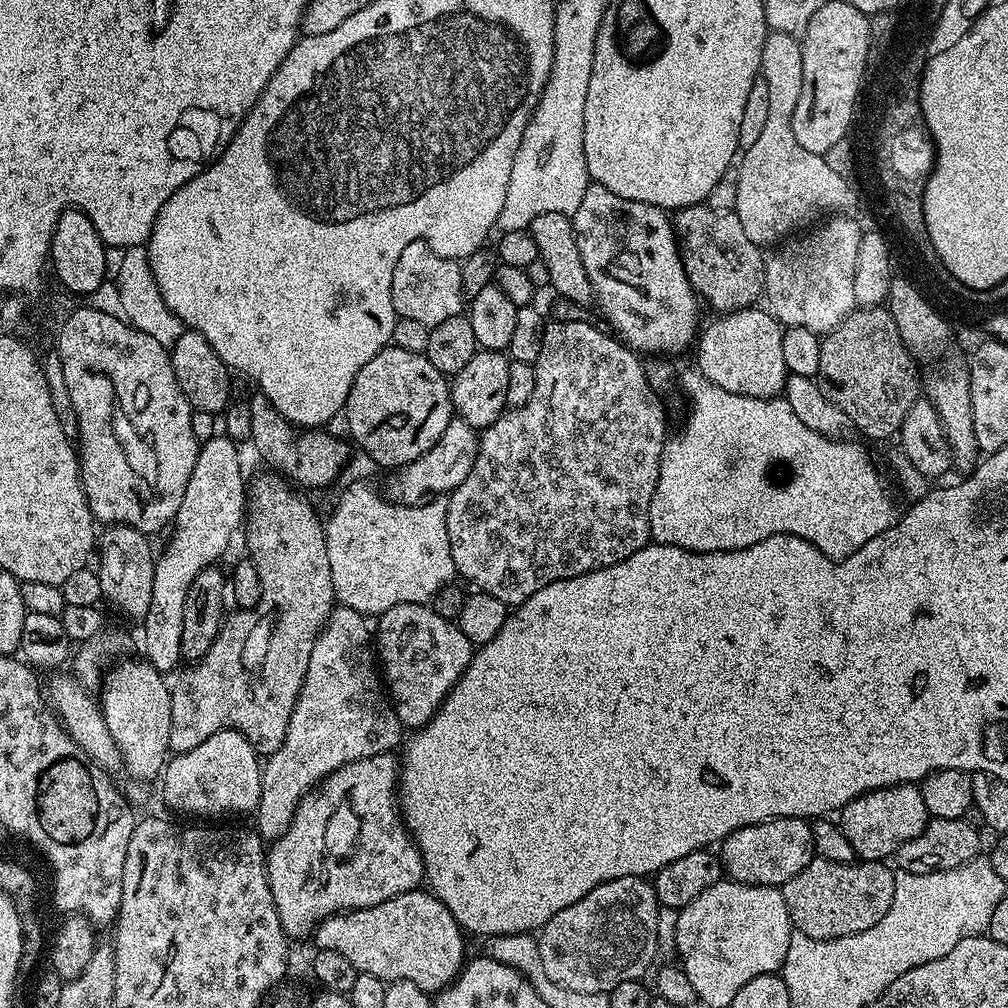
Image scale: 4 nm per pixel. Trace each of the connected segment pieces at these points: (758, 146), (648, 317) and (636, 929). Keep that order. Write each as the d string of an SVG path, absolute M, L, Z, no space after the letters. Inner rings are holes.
M769 31L762 46L759 79L766 82L768 116L754 146L743 149L739 157L735 169L734 211L738 222L742 222L742 230L746 230L746 238L767 246L791 237L805 227L803 224L807 220L815 221L825 214L847 209L844 207L852 200L852 188L847 184L849 181L838 174L838 170L829 166L824 156L798 146L798 138L794 138L794 106L798 106L798 98L802 95L802 50L797 37Z
M592 182L586 194L582 194L582 206L578 206L570 219L578 242L578 254L582 254L582 266L586 266L592 287L595 307L600 307L601 314L608 319L607 327L627 347L637 354L673 354L697 339L698 297L688 281L676 229L665 209L618 198L618 194L606 190L606 186Z
M643 876L614 878L605 884L599 884L586 898L558 910L550 922L539 929L538 939L542 954L542 970L550 982L566 986L566 990L578 990L582 994L611 992L618 982L630 982L641 979L656 960L656 939L658 938L658 914L660 905L656 902L656 892L651 883Z

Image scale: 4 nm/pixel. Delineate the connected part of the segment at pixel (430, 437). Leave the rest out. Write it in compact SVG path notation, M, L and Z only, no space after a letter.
M395 346L383 348L354 378L348 400L344 404L342 420L348 423L351 443L361 448L376 464L388 470L405 468L414 458L422 458L430 446L437 444L446 434L446 426L454 419L452 389L449 381L428 361L428 357Z

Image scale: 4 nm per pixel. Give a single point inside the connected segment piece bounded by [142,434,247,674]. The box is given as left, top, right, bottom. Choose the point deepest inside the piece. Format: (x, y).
(215, 504)

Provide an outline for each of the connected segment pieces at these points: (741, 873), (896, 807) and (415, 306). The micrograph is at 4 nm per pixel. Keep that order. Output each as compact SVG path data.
M774 816L771 820L742 826L719 845L718 859L727 879L737 880L739 884L783 886L814 859L812 825L803 816Z
M895 784L893 788L864 792L838 813L840 829L846 834L850 846L854 846L857 857L881 862L895 857L898 849L910 838L922 834L929 819L926 802L922 802L922 794L916 784Z
M423 240L410 242L394 266L392 305L399 319L414 318L414 322L434 325L446 318L461 315L466 308L466 293L462 286L460 264L446 258Z

